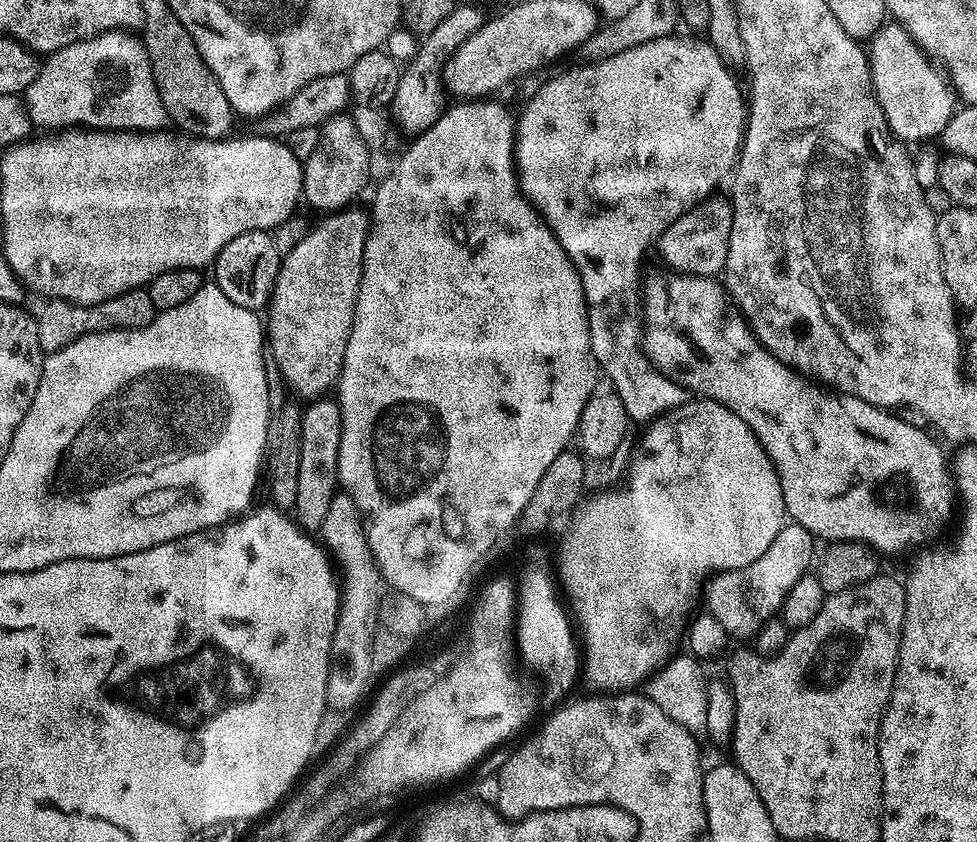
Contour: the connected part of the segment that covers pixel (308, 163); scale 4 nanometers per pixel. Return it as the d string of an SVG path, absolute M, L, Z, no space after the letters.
M341 114L323 125L320 146L304 162L303 201L322 214L349 207L366 186L370 176L371 149L364 143L351 117Z

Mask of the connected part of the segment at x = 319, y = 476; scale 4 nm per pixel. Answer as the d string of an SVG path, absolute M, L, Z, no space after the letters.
M316 398L311 401L309 408L305 407L300 413L300 449L301 458L298 462L298 498L294 509L294 519L305 532L319 533L322 522L326 522L326 514L330 510L330 498L338 491L338 446L342 442L342 414L339 403L335 399Z

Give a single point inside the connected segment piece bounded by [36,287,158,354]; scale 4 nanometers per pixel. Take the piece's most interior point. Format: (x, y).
(61, 321)

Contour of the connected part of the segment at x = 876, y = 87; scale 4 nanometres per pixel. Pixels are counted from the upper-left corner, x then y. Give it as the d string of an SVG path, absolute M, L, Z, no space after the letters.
M895 22L885 23L884 27L879 28L877 32L870 37L870 43L867 45L866 51L868 53L868 65L872 71L872 93L876 95L876 100L880 104L880 108L884 111L885 116L888 118L888 131L892 133L893 137L903 142L905 145L913 146L912 144L918 143L919 140L932 140L935 136L937 139L937 137L943 134L946 130L946 126L952 121L952 117L956 114L958 96L950 83L949 77L945 75L943 71L940 73L939 70L932 65L932 63L934 63L933 57L925 52L919 44L917 44L915 38L913 38L913 36L910 35L910 33L907 32L901 24Z

